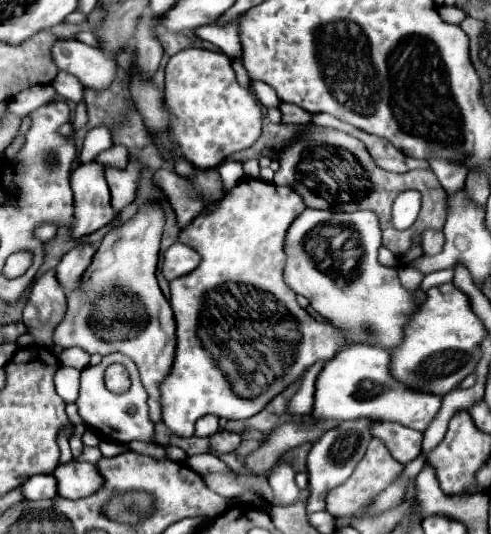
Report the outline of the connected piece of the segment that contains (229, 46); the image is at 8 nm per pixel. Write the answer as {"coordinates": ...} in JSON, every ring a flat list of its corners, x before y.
{"coordinates":[[239,17,231,19,227,25,205,25,197,29,199,37,207,37,207,41,211,41,213,45,221,47,225,51,225,55,229,55,231,59,235,59,237,55,241,55,241,43,239,43]]}

